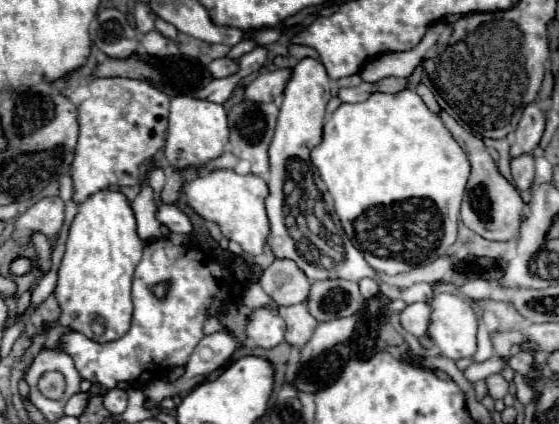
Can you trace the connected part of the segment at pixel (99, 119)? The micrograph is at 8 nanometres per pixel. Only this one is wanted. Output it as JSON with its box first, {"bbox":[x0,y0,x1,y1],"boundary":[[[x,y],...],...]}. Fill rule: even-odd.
{"bbox":[70,78,170,204],"boundary":[[[94,78],[90,98],[78,108],[80,136],[70,166],[74,184],[72,200],[82,204],[102,188],[132,188],[140,184],[140,166],[164,146],[170,98],[148,84],[132,78]]]}

